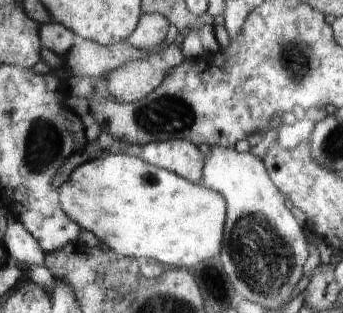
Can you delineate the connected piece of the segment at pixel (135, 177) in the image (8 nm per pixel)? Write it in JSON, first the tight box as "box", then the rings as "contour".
{"box":[60,151,224,267],"contour":[[[104,151],[88,163],[75,167],[60,184],[61,207],[82,229],[92,231],[102,243],[117,255],[136,259],[156,259],[158,263],[176,267],[196,267],[206,259],[215,257],[222,247],[224,231],[224,199],[207,186],[190,183],[170,171],[146,163],[140,157]]]}

